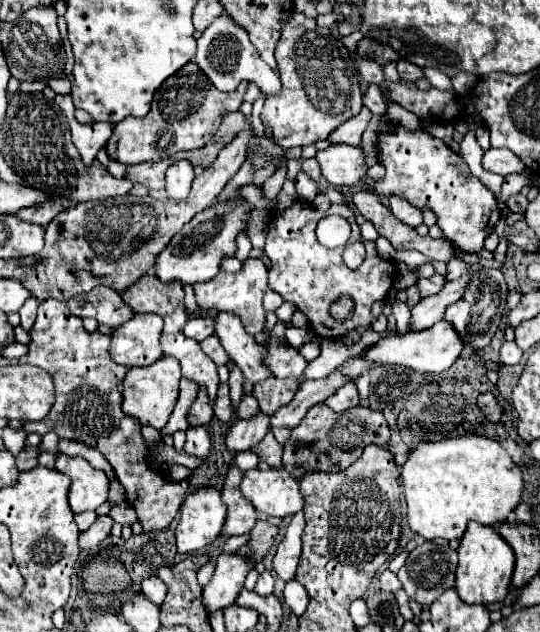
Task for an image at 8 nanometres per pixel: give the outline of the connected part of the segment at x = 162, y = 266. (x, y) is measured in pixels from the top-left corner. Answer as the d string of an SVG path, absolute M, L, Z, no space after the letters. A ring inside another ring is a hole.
M219 203L215 207L209 207L195 215L189 223L183 225L183 229L171 239L171 243L157 255L155 273L163 283L201 283L209 281L219 273L219 265L223 257L233 257L237 251L235 237L239 231L245 229L245 221L249 219L251 205L235 205L235 203Z

